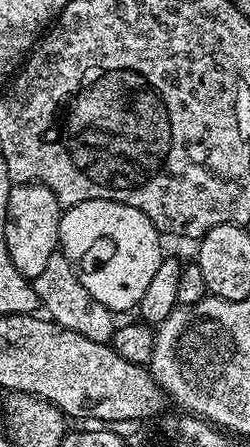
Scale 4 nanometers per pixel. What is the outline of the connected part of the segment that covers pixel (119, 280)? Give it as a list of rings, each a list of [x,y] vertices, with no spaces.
[[[97,199],[72,205],[62,212],[58,241],[61,254],[78,272],[78,280],[111,313],[137,308],[164,258],[160,233],[140,209]]]

